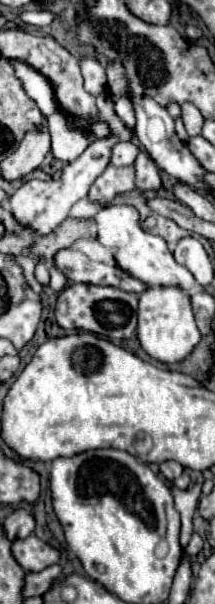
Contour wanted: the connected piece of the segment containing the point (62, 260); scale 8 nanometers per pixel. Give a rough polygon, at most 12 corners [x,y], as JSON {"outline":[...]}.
{"outline":[[78,250],[54,254],[54,266],[78,284],[118,286],[140,294],[146,284],[118,266],[92,262]]}

